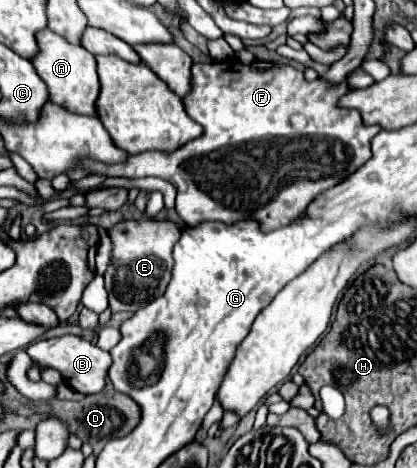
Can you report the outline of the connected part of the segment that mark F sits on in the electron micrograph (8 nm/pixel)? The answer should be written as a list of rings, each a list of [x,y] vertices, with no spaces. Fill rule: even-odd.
[[[236,57],[210,63],[192,65],[192,89],[190,95],[182,99],[184,109],[190,119],[204,127],[204,133],[198,139],[182,145],[174,153],[146,151],[142,155],[130,155],[126,163],[86,163],[86,171],[70,171],[70,181],[80,181],[88,175],[106,175],[106,177],[162,177],[176,185],[176,211],[180,219],[196,227],[202,221],[222,221],[236,223],[240,219],[256,219],[264,233],[278,227],[290,225],[298,219],[306,205],[322,191],[334,187],[352,175],[370,159],[370,141],[378,135],[378,127],[362,125],[360,113],[356,109],[336,107],[340,95],[350,91],[346,83],[328,85],[322,79],[306,81],[302,71],[292,65],[274,65],[268,69],[254,69],[240,63]],[[292,115],[300,115],[306,127],[292,127]]]

